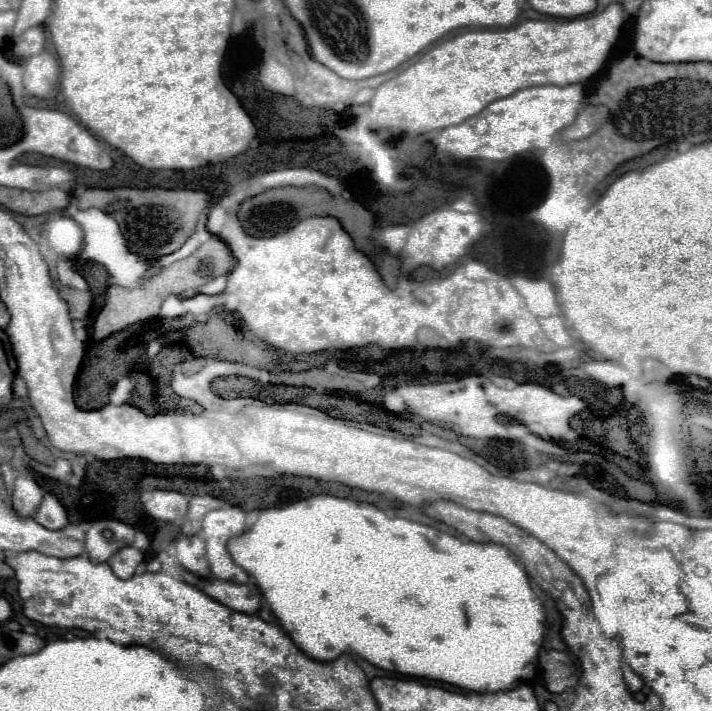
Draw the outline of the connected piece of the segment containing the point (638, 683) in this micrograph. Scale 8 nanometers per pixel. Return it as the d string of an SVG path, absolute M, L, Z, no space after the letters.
M625 667L625 669L623 669L623 679L625 679L625 683L627 683L627 687L629 687L631 691L639 691L639 689L643 687L641 677L639 677L637 673L633 673L629 667Z

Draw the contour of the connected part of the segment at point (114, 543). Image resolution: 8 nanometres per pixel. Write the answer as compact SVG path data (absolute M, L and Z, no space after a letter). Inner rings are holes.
M117 519L93 521L85 533L85 551L93 563L107 561L119 549L133 545L135 529Z

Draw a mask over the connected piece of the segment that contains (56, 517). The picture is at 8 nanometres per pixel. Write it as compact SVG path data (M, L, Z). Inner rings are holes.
M45 495L43 503L39 505L39 509L33 515L33 519L37 523L41 523L43 527L47 527L47 529L63 529L69 523L63 505L53 495Z

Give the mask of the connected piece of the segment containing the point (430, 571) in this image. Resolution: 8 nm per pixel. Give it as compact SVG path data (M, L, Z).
M313 495L301 501L295 501L285 507L273 507L273 509L261 509L255 525L229 539L227 545L235 565L245 569L249 578L255 579L255 585L261 591L263 602L271 607L277 623L285 629L289 637L293 637L293 643L311 659L315 661L333 661L341 653L351 653L357 657L367 659L369 663L403 673L409 677L421 677L441 683L451 683L467 691L475 693L495 693L495 691L507 691L517 687L519 681L527 681L535 677L537 671L537 655L543 645L545 635L545 609L539 601L539 597L533 593L529 585L529 577L519 563L519 559L507 551L505 547L497 543L473 543L459 539L455 535L449 535L445 531L439 531L435 527L415 523L409 519L391 519L381 509L369 503L361 503L355 499L339 499L333 495Z

